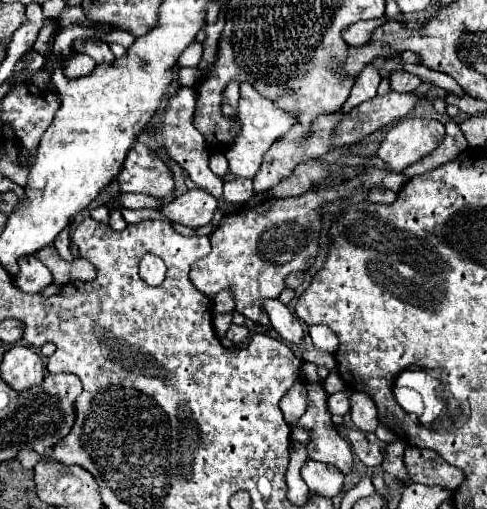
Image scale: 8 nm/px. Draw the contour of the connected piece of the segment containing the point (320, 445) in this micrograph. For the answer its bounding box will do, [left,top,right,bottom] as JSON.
[298,384,354,474]

